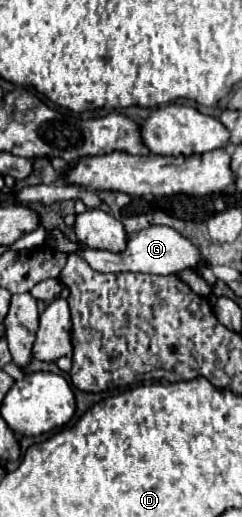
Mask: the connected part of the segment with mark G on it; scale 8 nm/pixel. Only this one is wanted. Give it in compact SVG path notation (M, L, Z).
M153 225L153 227L147 227L145 231L139 231L137 235L129 237L127 239L127 247L125 251L119 251L119 253L113 253L113 251L103 251L103 249L89 249L81 243L75 243L71 241L61 229L51 229L47 233L47 241L45 241L51 249L57 249L57 251L63 251L67 255L75 253L75 255L81 255L95 271L101 271L101 273L121 273L121 271L133 271L133 273L153 273L153 275L171 275L171 273L179 273L183 269L193 269L199 265L201 255L197 251L197 247L185 239L181 233L177 233L175 229L171 227L165 227L165 225Z

